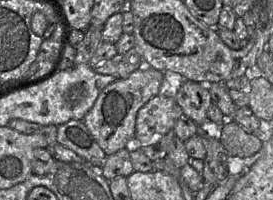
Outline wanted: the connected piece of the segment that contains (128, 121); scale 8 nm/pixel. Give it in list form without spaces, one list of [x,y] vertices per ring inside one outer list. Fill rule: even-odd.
[[[144,66],[127,78],[117,79],[100,92],[83,121],[107,156],[125,148],[126,144],[135,137],[137,113],[150,99],[159,94],[162,81],[162,71]]]

